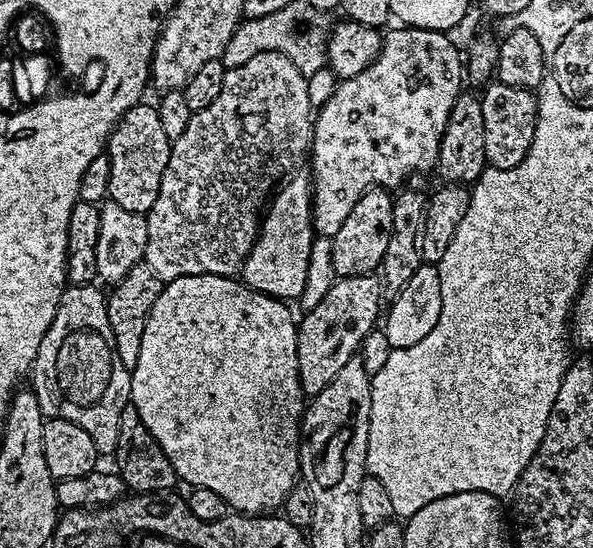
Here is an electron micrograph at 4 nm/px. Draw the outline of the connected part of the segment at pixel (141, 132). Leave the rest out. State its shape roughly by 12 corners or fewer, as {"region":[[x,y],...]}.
{"region":[[136,104],[107,139],[108,201],[148,214],[171,140]]}

